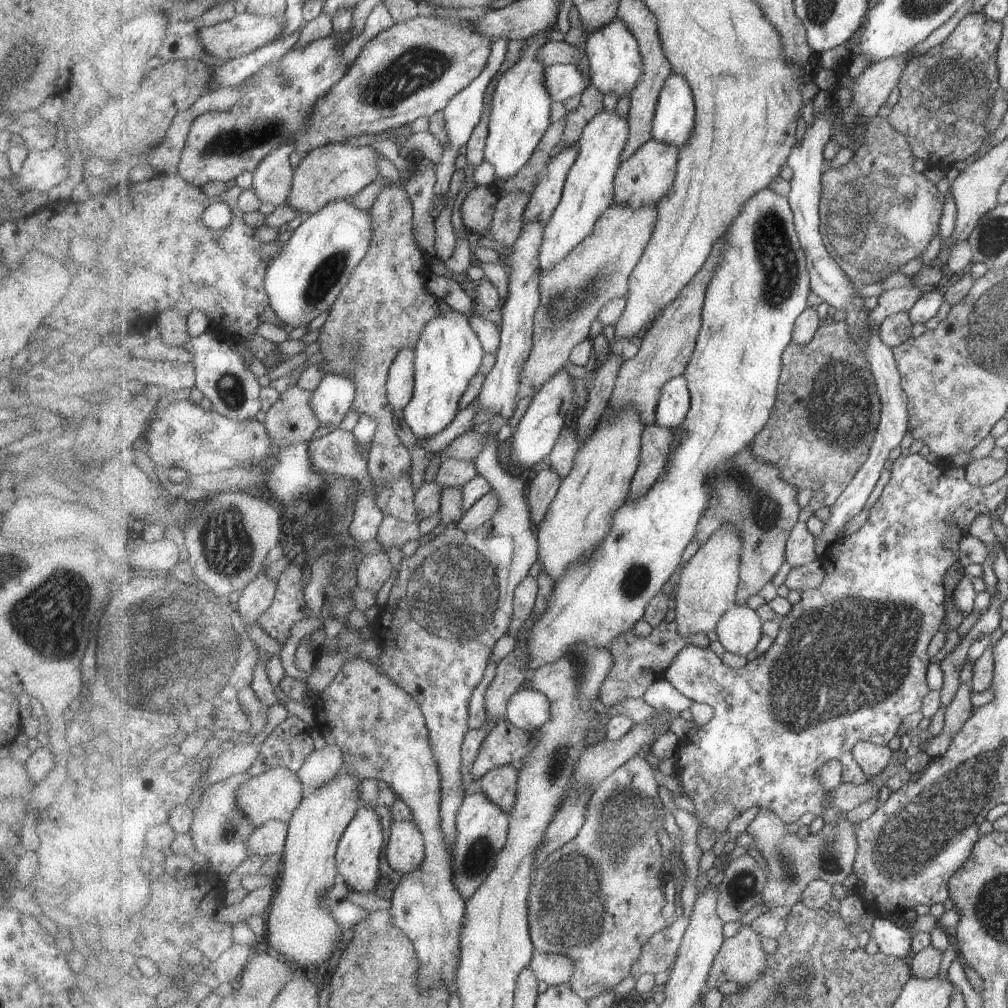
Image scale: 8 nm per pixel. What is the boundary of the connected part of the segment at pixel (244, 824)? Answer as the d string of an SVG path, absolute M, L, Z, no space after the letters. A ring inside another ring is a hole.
M245 771L243 774L233 775L221 782L211 785L199 800L199 805L193 810L193 822L189 833L195 841L195 848L201 857L208 859L213 873L231 874L251 856L247 840L256 828L249 822L249 818L241 812L237 804L237 792L243 784L250 782L252 774Z

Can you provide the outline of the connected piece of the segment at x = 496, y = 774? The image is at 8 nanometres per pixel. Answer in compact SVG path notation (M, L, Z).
M514 765L491 770L480 779L481 793L506 813L513 812L519 792L519 773Z

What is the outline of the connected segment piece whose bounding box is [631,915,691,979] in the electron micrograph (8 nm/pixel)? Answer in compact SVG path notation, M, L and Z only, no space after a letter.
M691 916L675 918L668 927L651 937L643 946L642 956L635 962L631 975L637 979L643 974L661 974L675 966L679 949L689 928Z

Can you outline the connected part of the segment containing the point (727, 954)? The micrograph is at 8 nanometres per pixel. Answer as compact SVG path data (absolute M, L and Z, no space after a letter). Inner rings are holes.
M743 925L739 934L726 939L714 960L707 989L719 988L730 980L740 987L759 980L765 973L769 956L763 950L763 939L752 925Z

